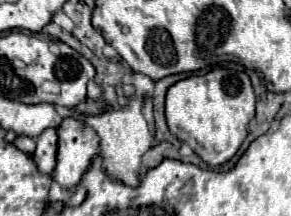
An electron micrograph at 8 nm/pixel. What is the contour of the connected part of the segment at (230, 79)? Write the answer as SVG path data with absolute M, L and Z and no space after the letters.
M213 69L201 77L189 77L175 83L165 101L169 131L187 143L207 165L227 163L249 133L249 121L255 117L255 93L251 81L241 71Z

